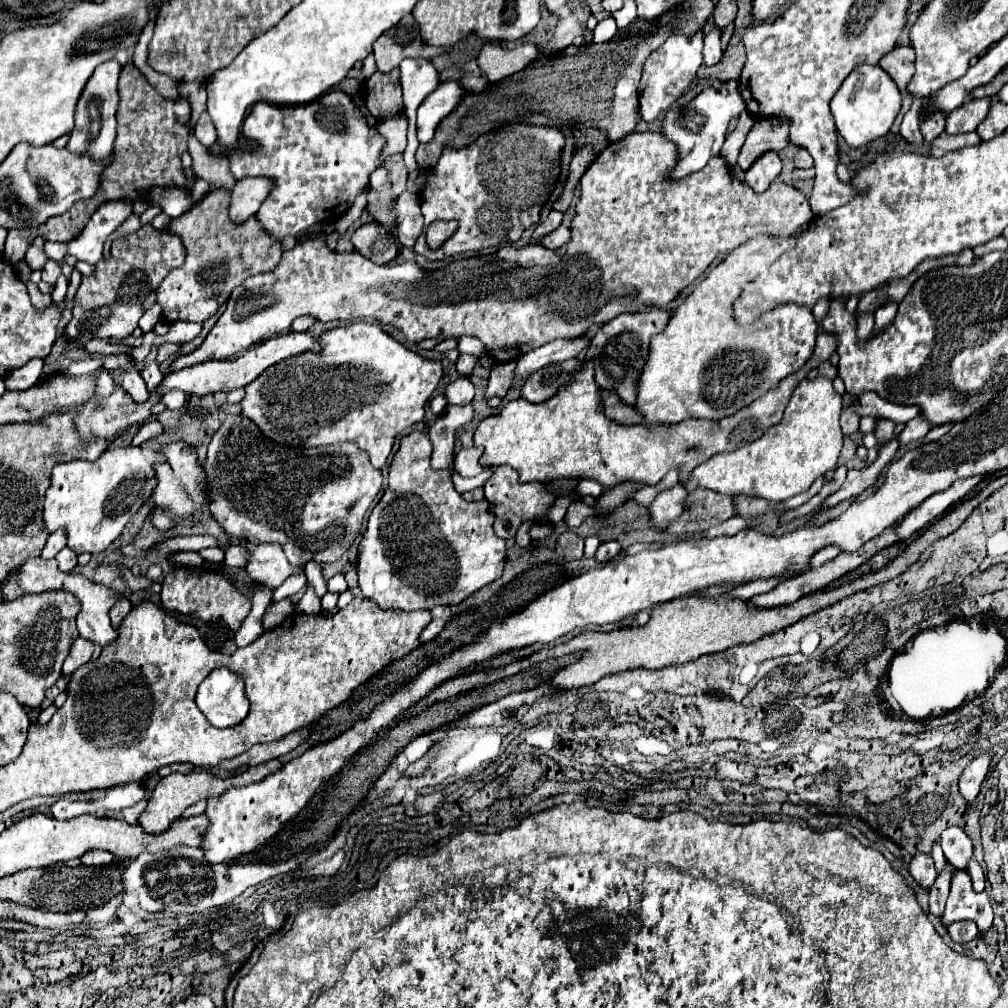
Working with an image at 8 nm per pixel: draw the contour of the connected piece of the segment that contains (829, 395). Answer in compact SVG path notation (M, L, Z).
M822 376L802 380L792 392L780 424L772 426L762 438L748 446L712 456L692 472L692 478L696 478L702 488L718 494L754 494L772 504L802 494L818 476L832 470L838 462L844 438L838 422L840 412L842 398L834 392L832 380Z

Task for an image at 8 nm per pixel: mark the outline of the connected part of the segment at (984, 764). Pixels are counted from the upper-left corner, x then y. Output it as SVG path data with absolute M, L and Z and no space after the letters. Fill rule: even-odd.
M980 756L962 772L958 788L960 788L960 794L964 796L966 802L972 804L976 800L976 796L980 792L980 784L982 784L982 780L988 774L988 764L990 764L990 758L988 756Z

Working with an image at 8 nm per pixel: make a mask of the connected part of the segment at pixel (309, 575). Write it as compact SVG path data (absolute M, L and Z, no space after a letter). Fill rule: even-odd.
M310 561L306 564L304 572L307 582L314 588L316 595L324 595L327 592L327 584L323 578L320 565Z

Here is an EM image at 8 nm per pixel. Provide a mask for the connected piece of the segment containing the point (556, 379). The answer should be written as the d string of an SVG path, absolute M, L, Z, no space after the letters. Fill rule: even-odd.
M570 358L536 370L526 378L522 386L522 398L526 398L532 404L546 402L548 398L552 398L552 394L558 394L574 380L574 374L580 372L580 366L582 366L580 358Z

